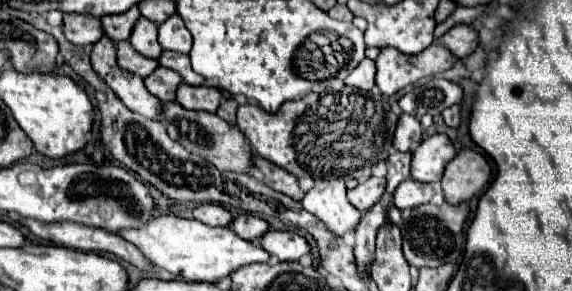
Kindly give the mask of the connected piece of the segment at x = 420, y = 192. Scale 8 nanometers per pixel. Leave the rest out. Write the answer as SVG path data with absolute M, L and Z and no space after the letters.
M415 179L403 181L393 195L393 203L397 209L413 209L417 205L429 203L433 197L433 189L427 183L419 183Z

